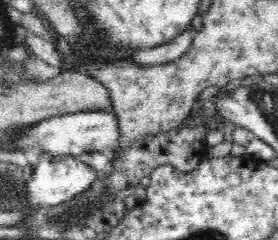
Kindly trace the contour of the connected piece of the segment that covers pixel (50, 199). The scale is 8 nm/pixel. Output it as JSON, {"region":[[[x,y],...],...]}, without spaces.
{"region":[[[42,153],[38,156],[38,163],[32,166],[32,171],[26,176],[27,199],[36,210],[42,206],[66,203],[75,196],[89,192],[98,175],[97,171],[77,157],[54,157],[50,153]]]}

